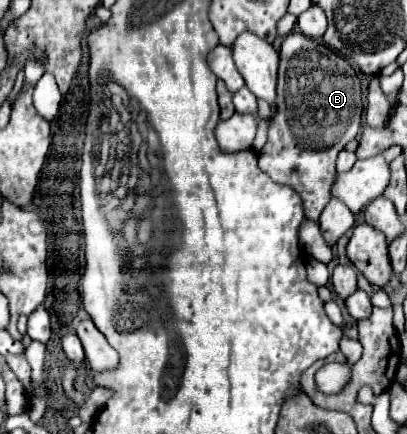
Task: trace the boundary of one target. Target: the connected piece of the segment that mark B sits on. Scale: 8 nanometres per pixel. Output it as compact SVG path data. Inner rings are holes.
M290 32L280 48L280 70L278 70L278 98L276 98L276 114L268 128L268 142L258 154L258 166L272 180L280 184L292 186L302 202L308 220L318 220L320 212L330 200L330 184L336 176L336 156L346 146L346 142L354 140L360 132L362 120L362 88L360 78L350 62L346 62L338 52L326 48L324 44L304 36L302 32Z

